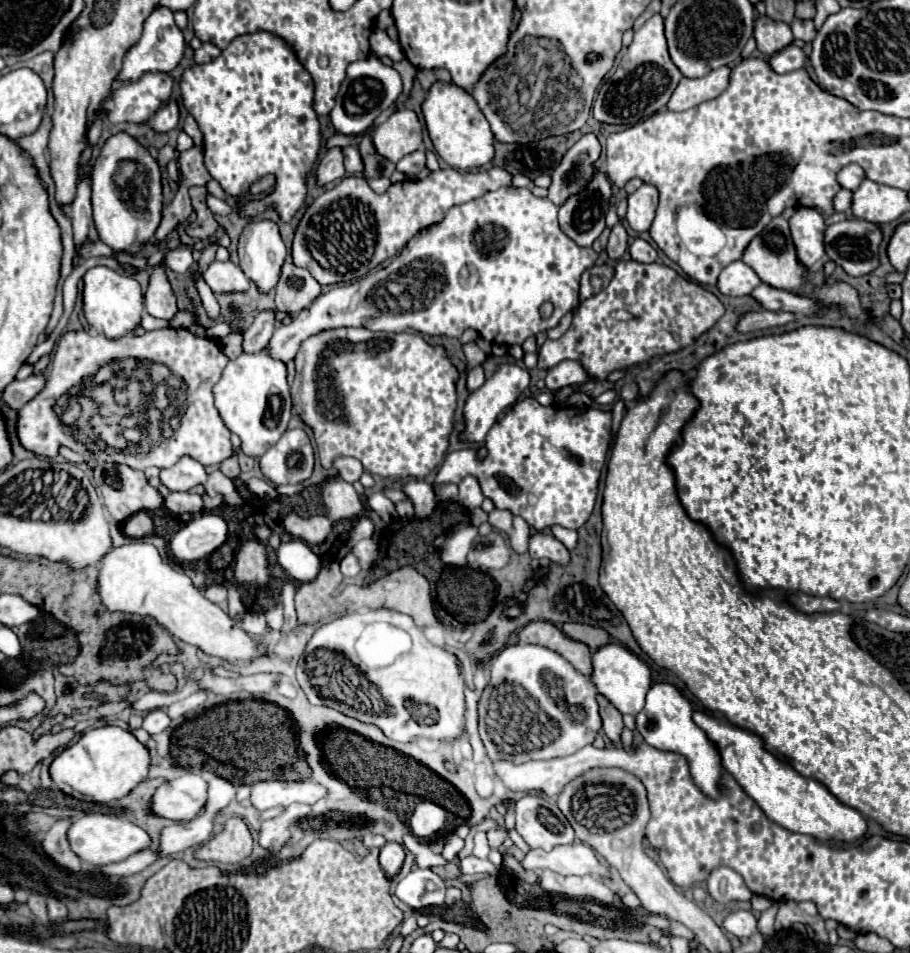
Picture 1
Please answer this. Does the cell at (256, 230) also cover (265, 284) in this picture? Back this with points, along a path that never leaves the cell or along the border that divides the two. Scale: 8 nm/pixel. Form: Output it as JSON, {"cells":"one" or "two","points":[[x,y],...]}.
{"cells":"one","points":[[259,258]]}

